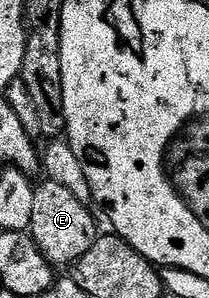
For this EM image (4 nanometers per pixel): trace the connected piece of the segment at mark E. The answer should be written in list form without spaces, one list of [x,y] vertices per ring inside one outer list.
[[[41,180],[35,185],[33,195],[33,217],[29,228],[31,238],[37,243],[41,255],[53,267],[70,267],[75,264],[100,236],[101,230],[95,226],[95,217],[90,213],[88,204],[81,202],[69,188],[55,181]]]

